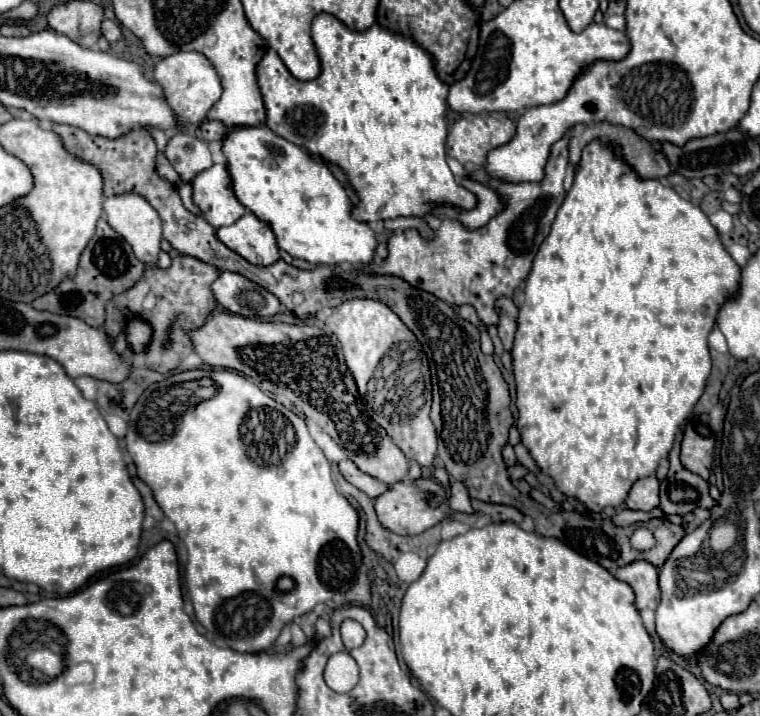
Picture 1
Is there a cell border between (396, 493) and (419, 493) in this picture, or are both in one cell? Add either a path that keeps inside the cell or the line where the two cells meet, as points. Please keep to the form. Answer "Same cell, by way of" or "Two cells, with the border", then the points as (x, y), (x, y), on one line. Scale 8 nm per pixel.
Same cell, by way of (407, 490)

